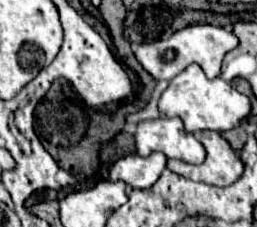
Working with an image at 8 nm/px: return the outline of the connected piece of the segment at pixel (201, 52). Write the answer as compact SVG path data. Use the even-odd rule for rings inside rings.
M190 25L180 31L176 31L170 39L164 41L152 41L152 43L142 43L134 47L134 55L140 61L140 65L154 77L154 79L174 79L186 65L198 63L206 77L214 79L220 75L220 65L222 59L228 51L238 47L238 37L232 31L226 31L224 27L214 27L214 25Z

